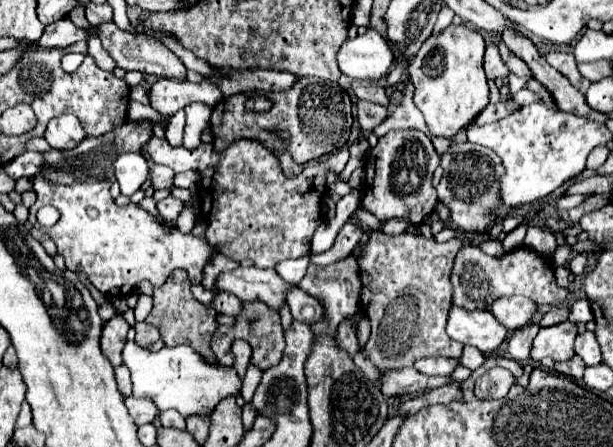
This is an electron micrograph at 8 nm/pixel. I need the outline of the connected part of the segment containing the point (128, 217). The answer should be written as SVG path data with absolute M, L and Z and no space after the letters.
M41 175L33 177L37 201L29 209L29 221L39 229L35 219L37 209L43 205L59 209L59 223L45 231L57 243L57 253L65 257L65 267L69 271L83 271L95 289L113 299L129 295L129 291L143 279L161 287L173 269L185 269L191 283L201 283L201 269L209 263L215 247L195 235L183 235L179 229L167 233L155 217L147 215L147 211L135 203L119 207L111 197L109 187L109 181L75 181L71 185L61 185Z

